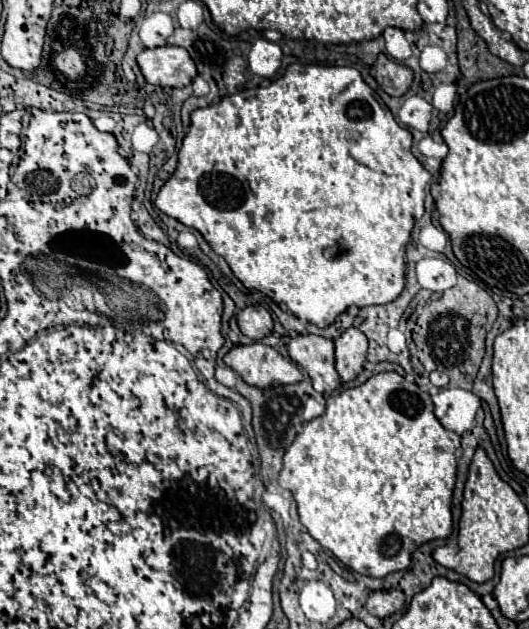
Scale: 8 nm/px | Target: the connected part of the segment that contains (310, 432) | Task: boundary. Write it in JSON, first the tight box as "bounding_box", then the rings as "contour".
{"bounding_box":[278,372,460,578],"contour":[[[380,372],[368,378],[362,386],[348,388],[340,392],[336,398],[326,400],[326,412],[310,422],[304,424],[302,432],[296,436],[292,446],[284,454],[284,468],[278,476],[278,482],[282,488],[290,488],[294,500],[298,502],[298,514],[300,522],[306,526],[310,536],[318,540],[324,548],[328,548],[340,562],[344,562],[348,568],[372,576],[372,578],[382,578],[390,572],[396,570],[406,570],[410,566],[410,554],[418,548],[416,544],[424,544],[434,538],[448,538],[452,534],[452,514],[450,514],[450,504],[452,504],[452,490],[456,482],[456,458],[454,458],[454,444],[450,438],[460,438],[454,432],[446,430],[438,418],[434,416],[434,404],[430,400],[430,394],[424,392],[422,388],[408,384],[398,372]]]}

